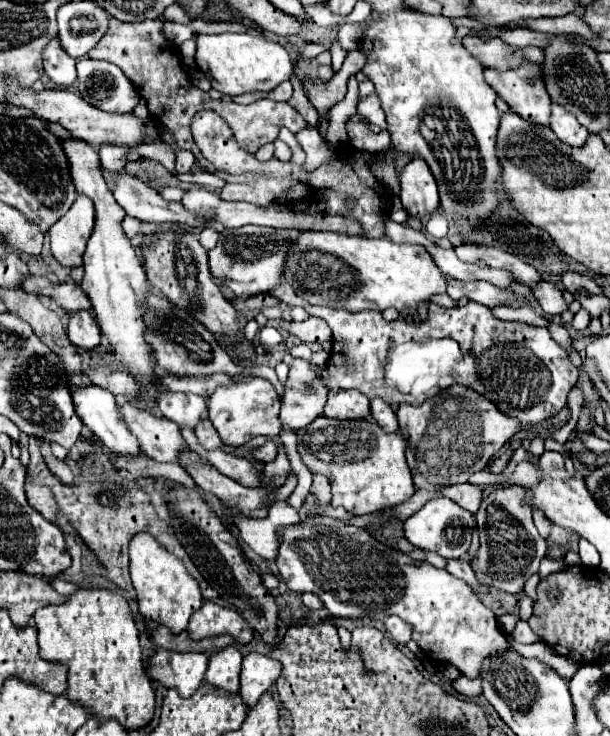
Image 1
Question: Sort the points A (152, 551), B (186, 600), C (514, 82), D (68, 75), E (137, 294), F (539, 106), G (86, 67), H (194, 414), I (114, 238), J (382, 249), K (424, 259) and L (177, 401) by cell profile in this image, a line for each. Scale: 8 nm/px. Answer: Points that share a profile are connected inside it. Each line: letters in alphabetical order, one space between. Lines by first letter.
A B
C F
D
E I
G
H L
J K

